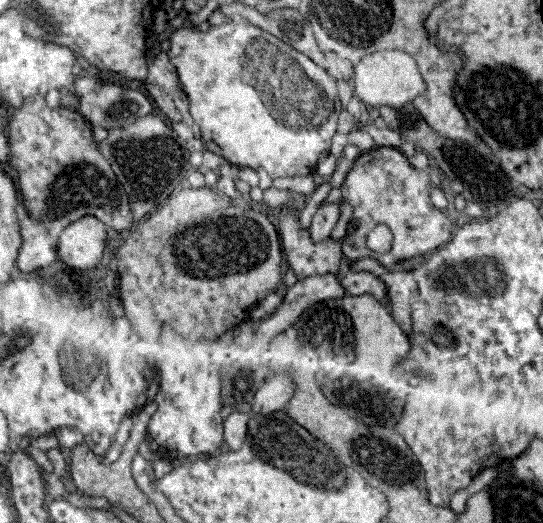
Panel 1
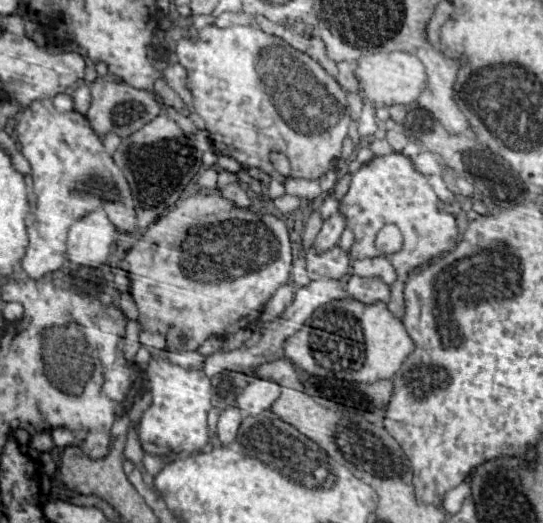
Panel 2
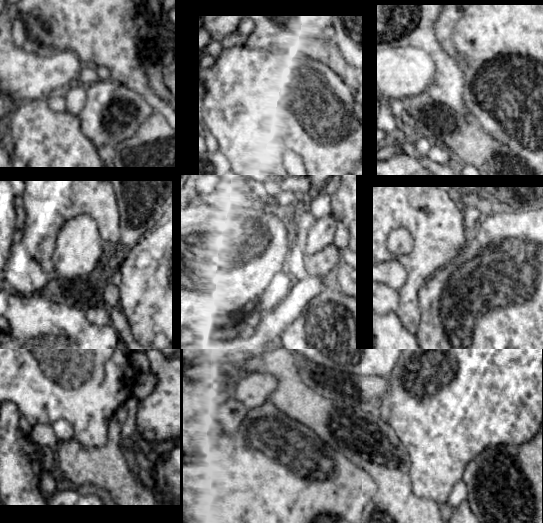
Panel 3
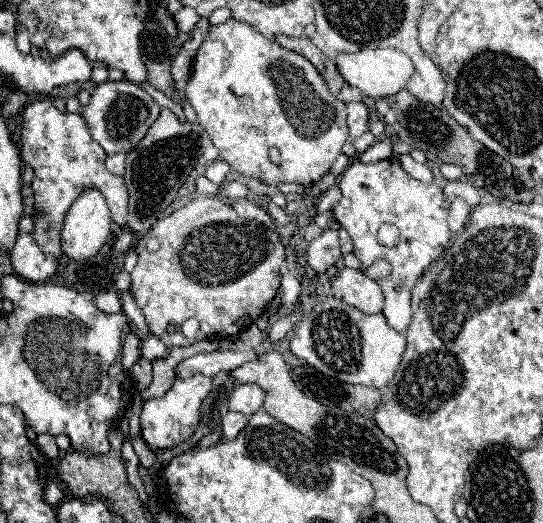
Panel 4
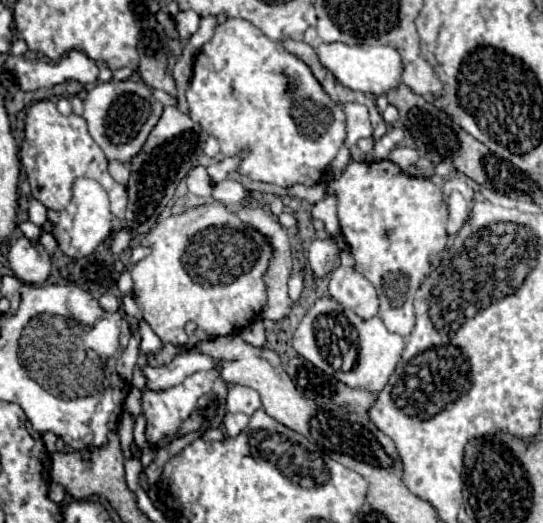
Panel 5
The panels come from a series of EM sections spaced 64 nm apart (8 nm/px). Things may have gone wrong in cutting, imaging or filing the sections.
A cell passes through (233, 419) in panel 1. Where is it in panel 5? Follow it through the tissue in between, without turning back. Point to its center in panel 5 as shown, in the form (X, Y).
(233, 423)

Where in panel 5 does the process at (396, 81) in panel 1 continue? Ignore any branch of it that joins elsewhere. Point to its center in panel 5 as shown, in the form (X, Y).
(378, 70)

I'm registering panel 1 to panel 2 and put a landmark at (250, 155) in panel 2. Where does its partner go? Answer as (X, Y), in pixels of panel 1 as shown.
(240, 153)

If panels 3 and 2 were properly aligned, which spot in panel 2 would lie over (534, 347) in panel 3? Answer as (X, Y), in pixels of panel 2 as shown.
(523, 343)

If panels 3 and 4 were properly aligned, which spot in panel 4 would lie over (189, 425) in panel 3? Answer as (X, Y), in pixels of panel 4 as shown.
(187, 418)

